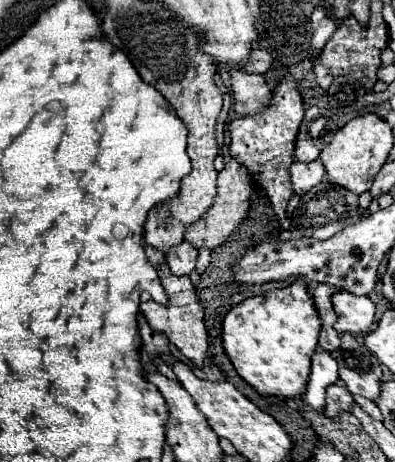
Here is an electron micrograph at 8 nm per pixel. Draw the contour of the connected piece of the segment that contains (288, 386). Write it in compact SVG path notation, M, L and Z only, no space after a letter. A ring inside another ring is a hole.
M304 280L246 298L224 316L224 350L236 372L264 396L296 398L310 374L310 356L318 346L320 316Z

